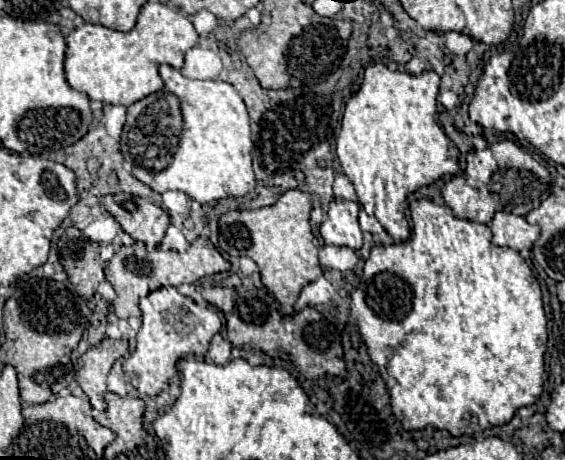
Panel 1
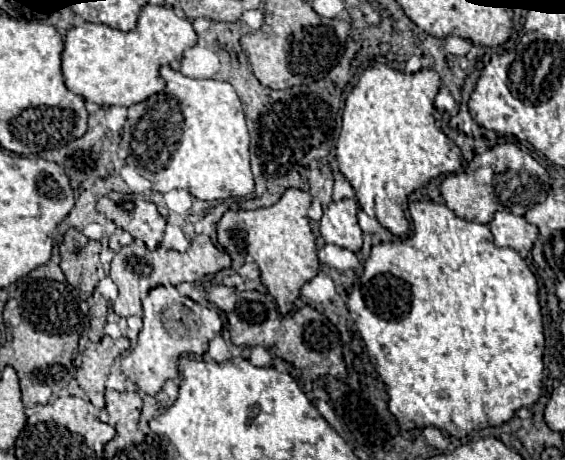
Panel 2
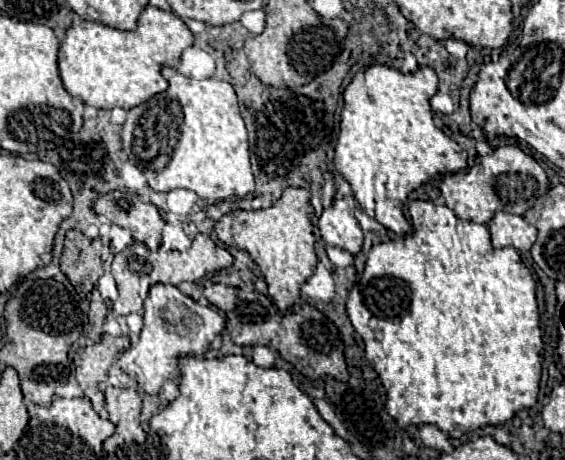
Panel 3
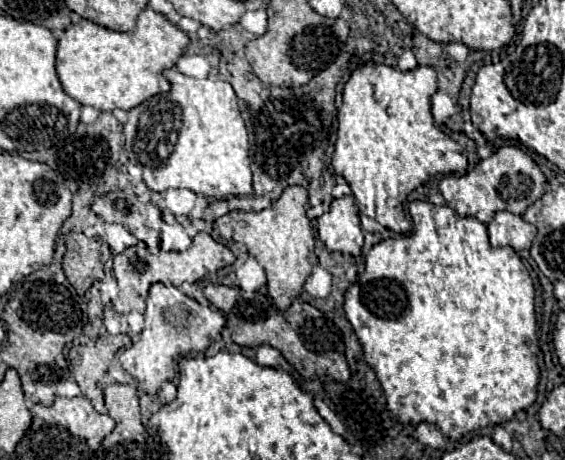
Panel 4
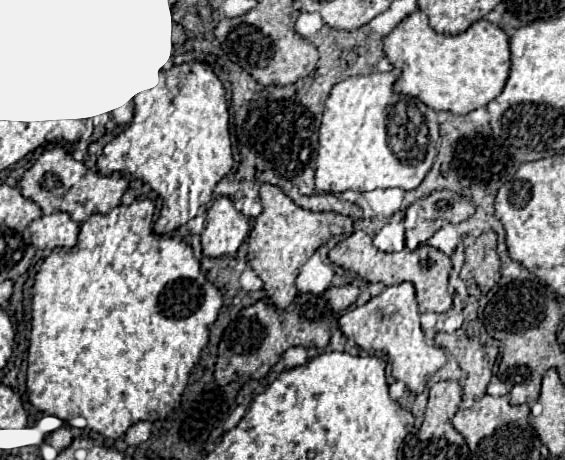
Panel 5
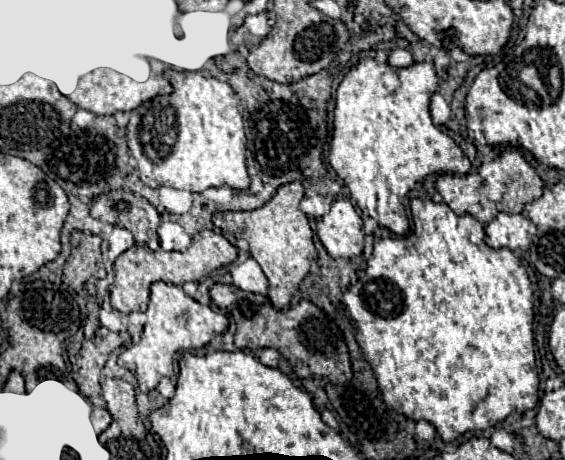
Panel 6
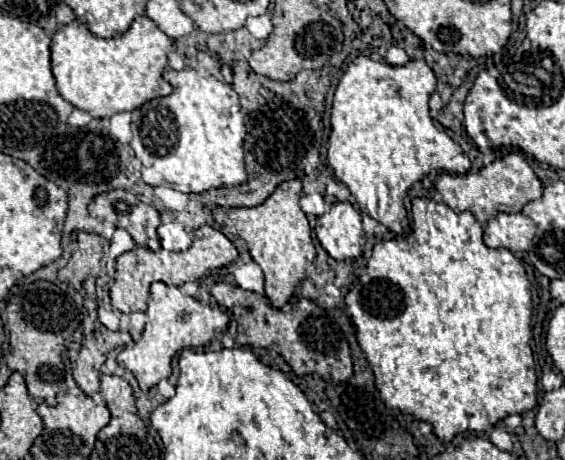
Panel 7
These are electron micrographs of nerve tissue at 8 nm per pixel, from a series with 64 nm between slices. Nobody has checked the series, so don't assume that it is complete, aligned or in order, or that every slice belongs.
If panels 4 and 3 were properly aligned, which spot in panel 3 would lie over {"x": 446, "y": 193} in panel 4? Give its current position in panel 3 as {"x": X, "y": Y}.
{"x": 446, "y": 193}

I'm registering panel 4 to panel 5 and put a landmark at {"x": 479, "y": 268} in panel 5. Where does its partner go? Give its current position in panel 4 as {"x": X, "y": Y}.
{"x": 85, "y": 268}

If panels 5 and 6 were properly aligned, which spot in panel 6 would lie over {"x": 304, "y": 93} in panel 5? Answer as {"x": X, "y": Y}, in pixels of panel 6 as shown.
{"x": 260, "y": 93}

